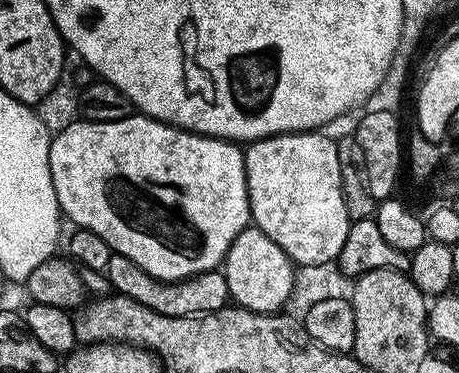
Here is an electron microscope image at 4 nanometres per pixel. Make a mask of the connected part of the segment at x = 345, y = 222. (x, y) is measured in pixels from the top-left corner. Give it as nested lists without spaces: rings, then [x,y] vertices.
[[[295,131],[255,139],[243,148],[251,222],[259,231],[266,233],[270,241],[277,243],[289,255],[293,264],[300,267],[339,260],[342,245],[346,245],[350,220],[346,213],[346,201],[342,197],[336,144],[330,137],[321,135],[320,131]]]

